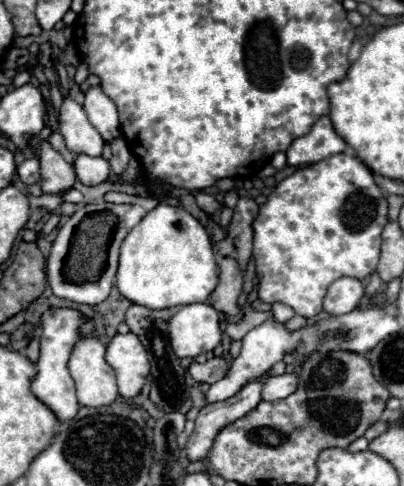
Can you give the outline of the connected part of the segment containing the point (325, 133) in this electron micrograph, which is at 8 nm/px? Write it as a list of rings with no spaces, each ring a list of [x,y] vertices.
[[[322,116],[308,134],[296,138],[286,150],[290,166],[304,166],[320,162],[328,156],[344,152],[346,142],[334,132],[334,126],[328,116]]]

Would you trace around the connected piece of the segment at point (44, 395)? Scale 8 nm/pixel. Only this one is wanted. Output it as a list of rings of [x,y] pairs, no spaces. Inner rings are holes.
[[[48,308],[42,314],[42,334],[40,334],[40,358],[36,362],[36,378],[32,382],[32,392],[40,398],[56,416],[58,420],[70,420],[78,414],[80,404],[76,398],[74,380],[68,370],[70,354],[76,342],[82,338],[80,326],[86,322],[86,316],[76,308]]]

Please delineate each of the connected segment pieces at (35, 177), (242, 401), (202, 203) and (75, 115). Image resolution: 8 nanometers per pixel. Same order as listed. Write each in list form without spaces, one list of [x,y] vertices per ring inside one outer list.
[[[32,156],[28,160],[24,160],[20,166],[18,166],[18,176],[20,180],[30,186],[30,184],[36,184],[40,180],[40,166],[38,166],[38,158]]]
[[[258,380],[248,382],[232,398],[204,406],[196,418],[196,428],[190,434],[188,444],[186,444],[188,458],[190,460],[204,458],[208,448],[212,446],[216,432],[220,432],[224,426],[232,424],[234,420],[238,420],[238,418],[246,416],[250,410],[254,410],[258,406],[258,402],[262,400],[262,396],[260,396],[262,386],[264,386],[264,382],[258,382]]]
[[[196,192],[194,196],[196,196],[198,206],[200,206],[206,214],[212,214],[214,210],[218,210],[218,208],[220,208],[220,204],[218,204],[210,194],[206,194],[206,192]]]
[[[64,98],[62,110],[60,110],[60,132],[70,152],[102,156],[104,140],[100,132],[90,124],[84,108],[76,104],[72,98]]]

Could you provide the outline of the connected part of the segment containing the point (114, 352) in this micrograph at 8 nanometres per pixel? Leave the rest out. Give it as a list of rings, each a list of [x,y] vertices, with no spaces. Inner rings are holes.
[[[116,334],[106,348],[106,362],[116,372],[122,398],[130,400],[142,392],[146,376],[150,374],[150,362],[136,334]]]

